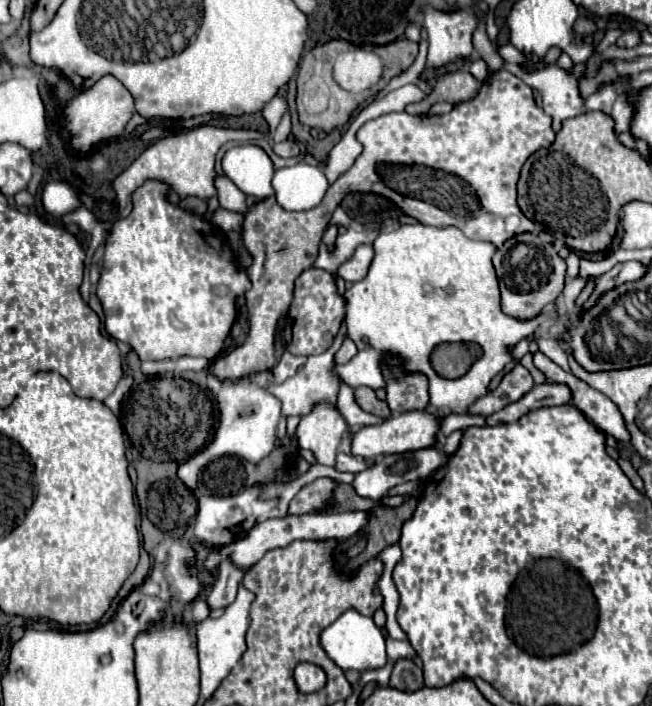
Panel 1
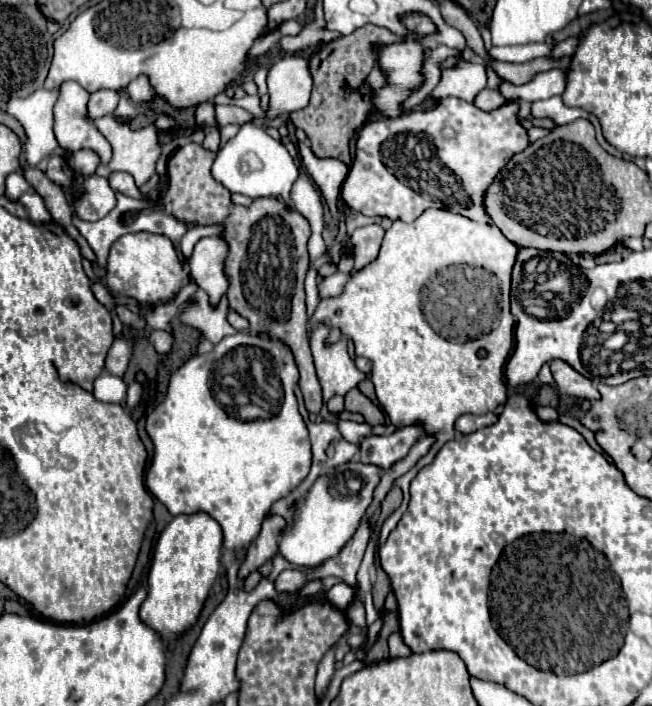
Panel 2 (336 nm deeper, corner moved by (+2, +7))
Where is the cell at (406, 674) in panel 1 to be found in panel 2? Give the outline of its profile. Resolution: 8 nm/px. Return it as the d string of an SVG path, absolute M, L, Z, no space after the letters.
M395 632L389 636L389 656L399 658L399 656L409 656L411 648L401 640L401 634Z

